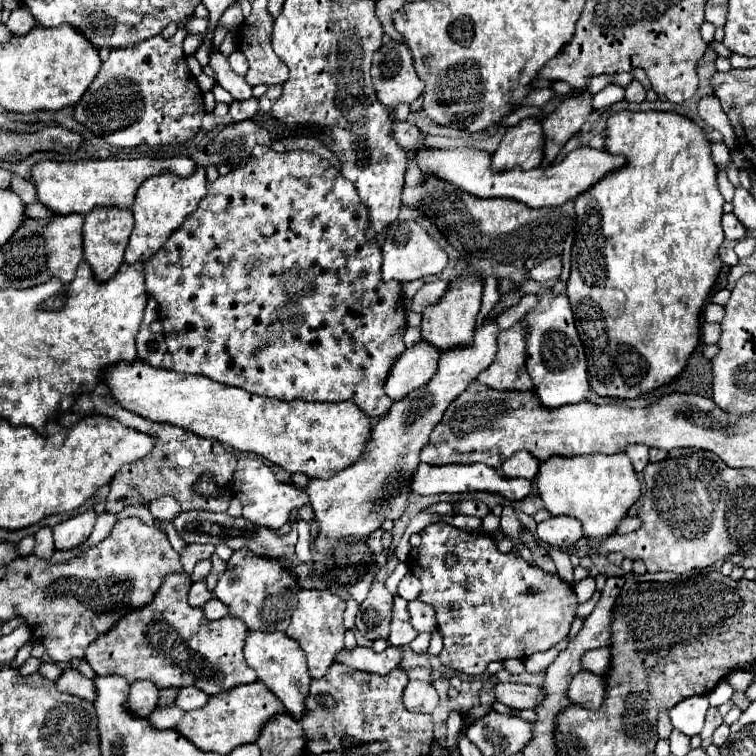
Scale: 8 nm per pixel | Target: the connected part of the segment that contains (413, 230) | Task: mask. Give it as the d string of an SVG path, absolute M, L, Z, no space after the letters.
M414 220L406 222L394 222L390 230L386 230L384 244L382 244L382 278L388 280L398 280L398 282L408 282L432 274L440 274L446 264L448 264L448 254L438 246L438 242Z

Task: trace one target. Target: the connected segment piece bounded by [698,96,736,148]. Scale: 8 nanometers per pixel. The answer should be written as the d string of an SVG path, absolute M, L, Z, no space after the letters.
M702 96L702 100L698 102L698 114L706 120L706 124L710 124L718 132L722 132L728 148L736 148L734 130L730 130L730 122L728 122L724 110L720 108L720 102L716 96Z

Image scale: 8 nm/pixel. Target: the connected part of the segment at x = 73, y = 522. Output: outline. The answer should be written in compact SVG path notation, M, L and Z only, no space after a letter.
M86 510L74 518L68 518L64 522L60 522L56 528L54 528L54 544L58 550L68 550L68 548L74 548L78 544L82 544L92 528L94 528L94 522L96 522L96 512L94 510Z

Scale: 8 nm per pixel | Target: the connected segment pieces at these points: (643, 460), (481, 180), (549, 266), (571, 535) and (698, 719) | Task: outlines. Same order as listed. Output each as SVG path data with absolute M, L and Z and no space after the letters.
M634 444L634 446L628 446L626 448L626 454L630 456L632 460L632 466L636 472L642 472L648 464L648 448L642 446L642 444Z
M582 146L572 150L562 162L550 164L550 166L538 166L534 170L500 170L496 172L490 168L490 154L474 148L450 148L450 150L438 150L438 148L418 148L412 158L422 174L434 176L442 182L448 182L476 198L512 198L518 202L524 202L532 208L544 208L544 206L562 206L566 200L576 198L580 192L586 192L592 184L596 184L604 174L610 170L616 170L624 164L622 156L612 156L604 150L594 150L590 146Z
M554 256L554 258L548 258L546 262L542 262L540 266L532 268L532 270L530 270L530 276L532 276L532 280L536 280L536 282L548 284L548 282L552 282L552 280L558 280L560 270L562 270L562 262L560 262L558 256Z
M552 516L546 522L538 524L536 536L538 536L538 540L546 542L548 546L568 548L568 546L574 546L582 538L582 526L576 518Z
M694 696L686 698L680 704L676 704L670 710L670 720L676 730L680 730L686 736L700 734L704 726L704 716L708 710L708 698L706 696Z

